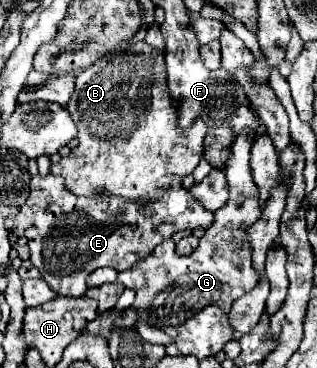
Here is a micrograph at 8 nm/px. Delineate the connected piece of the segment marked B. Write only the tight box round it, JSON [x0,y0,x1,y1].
[48,42,206,200]

